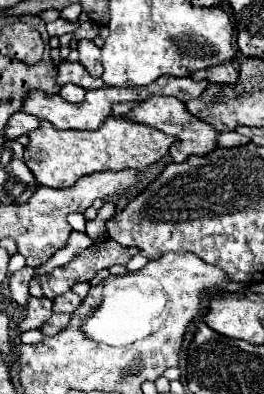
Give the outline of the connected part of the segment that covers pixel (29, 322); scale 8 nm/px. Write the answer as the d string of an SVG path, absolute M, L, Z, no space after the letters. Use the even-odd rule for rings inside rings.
M29 296L27 300L27 306L29 306L29 312L27 312L27 318L22 321L18 327L21 332L27 332L33 330L33 328L39 328L47 316L51 316L51 300L49 298L35 298L35 296Z

